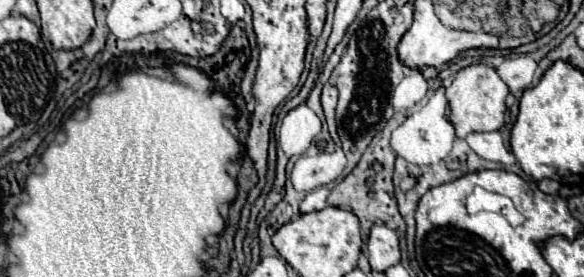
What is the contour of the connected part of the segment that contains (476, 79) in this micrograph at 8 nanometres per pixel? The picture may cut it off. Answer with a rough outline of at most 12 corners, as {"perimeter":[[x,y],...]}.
{"perimeter":[[492,66],[446,88],[456,136],[504,126],[508,86]]}

